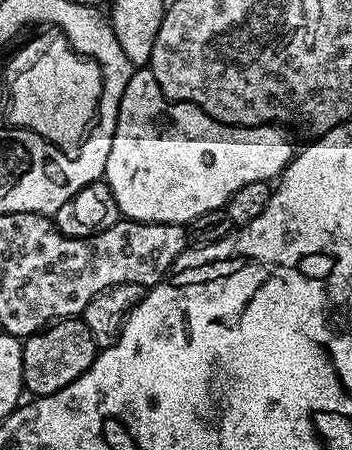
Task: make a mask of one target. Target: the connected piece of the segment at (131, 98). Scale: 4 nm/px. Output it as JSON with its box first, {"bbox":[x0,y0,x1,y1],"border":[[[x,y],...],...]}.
{"bbox":[104,66,296,226],"border":[[[138,66],[132,78],[128,78],[128,86],[124,86],[124,98],[120,98],[104,179],[125,219],[188,226],[200,214],[208,214],[208,210],[225,208],[240,186],[248,186],[248,182],[270,182],[281,176],[296,155],[296,147],[286,132],[289,131],[285,127],[272,124],[247,128],[222,124],[194,104],[168,100],[149,67]]]}

